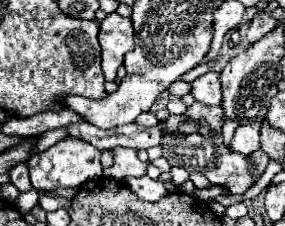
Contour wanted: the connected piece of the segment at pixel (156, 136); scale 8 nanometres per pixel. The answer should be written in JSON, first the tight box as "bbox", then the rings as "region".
{"bbox":[68,122,162,150],"region":[[[84,122],[84,124],[68,126],[68,136],[86,140],[100,150],[116,148],[116,146],[124,146],[124,148],[132,148],[132,150],[146,150],[150,146],[160,144],[162,126],[144,128],[138,124],[124,124],[124,126],[102,130],[102,128],[96,128],[96,126]]]}

